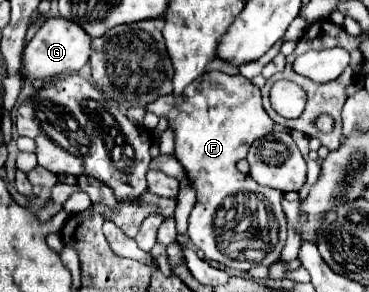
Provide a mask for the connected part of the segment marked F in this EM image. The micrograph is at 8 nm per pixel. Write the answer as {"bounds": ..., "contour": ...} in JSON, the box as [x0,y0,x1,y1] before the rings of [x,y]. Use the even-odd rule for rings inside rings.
{"bounds":[146,71,286,271],"contour":[[[210,71],[202,77],[194,79],[178,99],[174,95],[162,95],[156,101],[148,103],[146,111],[156,113],[158,117],[164,115],[176,133],[176,149],[178,161],[184,165],[188,179],[196,187],[196,205],[188,219],[188,237],[204,253],[208,261],[224,263],[226,267],[248,271],[254,265],[272,265],[280,259],[280,251],[286,243],[286,217],[282,211],[282,191],[258,185],[248,175],[242,175],[236,169],[236,161],[246,157],[250,145],[266,133],[272,133],[276,123],[262,107],[260,89],[242,75],[226,75],[222,71]]]}

